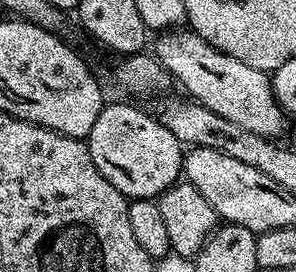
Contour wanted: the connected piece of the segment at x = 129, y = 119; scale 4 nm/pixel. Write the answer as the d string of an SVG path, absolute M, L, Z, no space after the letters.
M105 103L104 109L98 114L98 119L94 121L94 130L90 130L90 134L86 137L86 143L90 150L90 158L94 158L94 166L98 166L98 170L102 174L102 178L106 178L106 182L110 182L110 186L114 186L129 201L133 200L156 200L161 196L167 188L171 188L173 184L181 179L182 169L184 166L185 149L182 147L180 140L174 138L174 134L170 134L168 127L164 125L155 115L152 116L148 112L143 112L140 108L135 108L132 104L112 104Z

